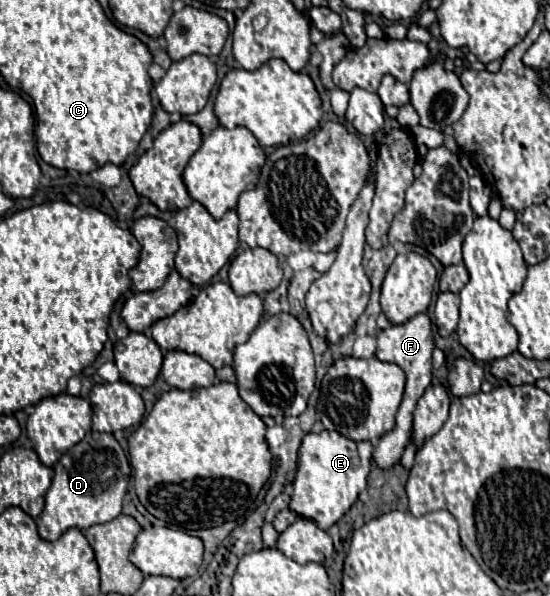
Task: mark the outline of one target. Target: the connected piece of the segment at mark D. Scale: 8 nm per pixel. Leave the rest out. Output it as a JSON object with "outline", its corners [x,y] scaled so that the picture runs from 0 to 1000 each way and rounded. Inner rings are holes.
{"outline":[[[162,723],[136,753],[115,760],[115,767],[96,780],[100,800],[85,824],[82,854],[67,867],[71,898],[85,908],[107,904],[122,888],[140,884],[147,891],[173,878],[195,878],[220,861],[224,834],[235,817],[238,784],[227,767],[224,750],[202,727]]]}

